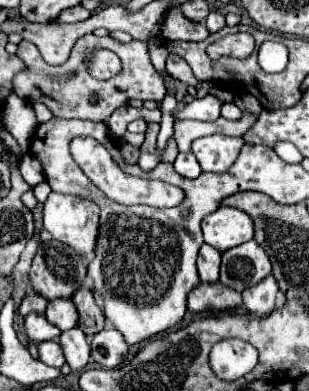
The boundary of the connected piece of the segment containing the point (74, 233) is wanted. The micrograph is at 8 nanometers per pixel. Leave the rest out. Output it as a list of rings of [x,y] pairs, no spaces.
[[[51,192],[43,204],[43,224],[55,240],[75,248],[79,254],[95,250],[99,208],[79,196]]]

